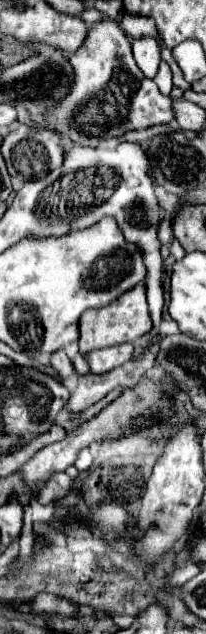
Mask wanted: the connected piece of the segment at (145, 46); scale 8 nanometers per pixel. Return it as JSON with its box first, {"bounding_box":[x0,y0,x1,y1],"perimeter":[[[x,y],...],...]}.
{"bounding_box":[133,36,161,78],"perimeter":[[[141,36],[141,38],[133,40],[133,58],[135,58],[137,66],[143,70],[143,74],[147,78],[153,78],[157,74],[159,60],[161,60],[157,40],[151,36]]]}

